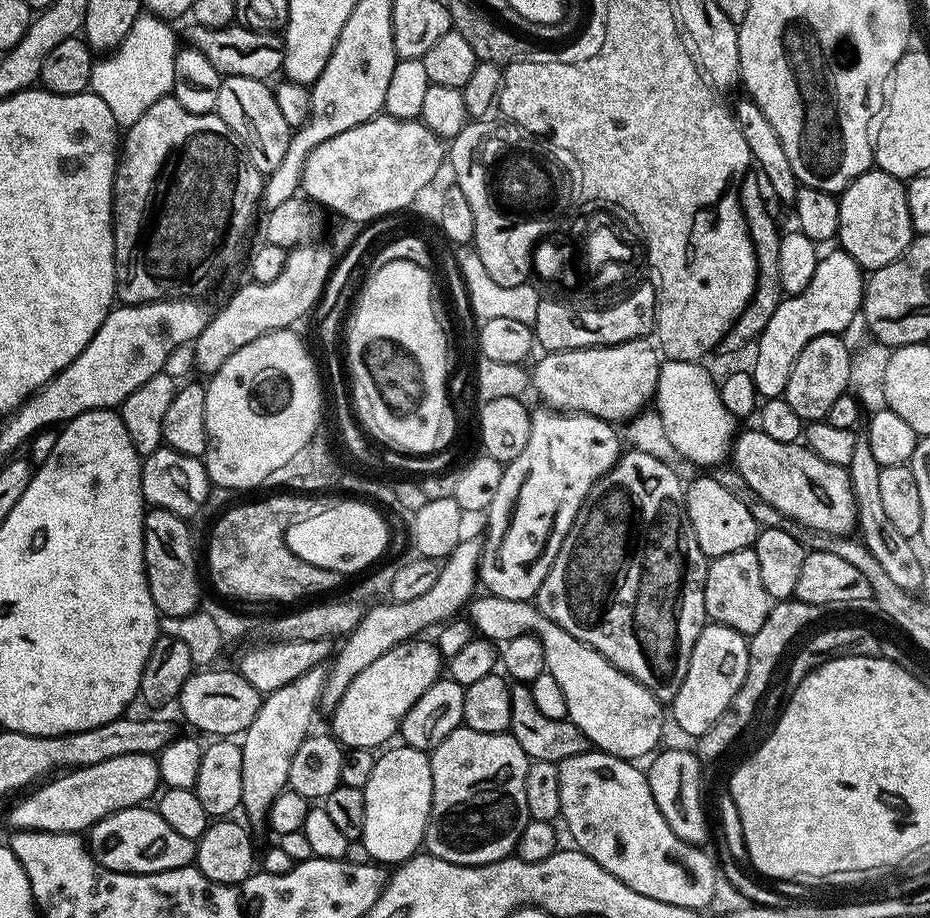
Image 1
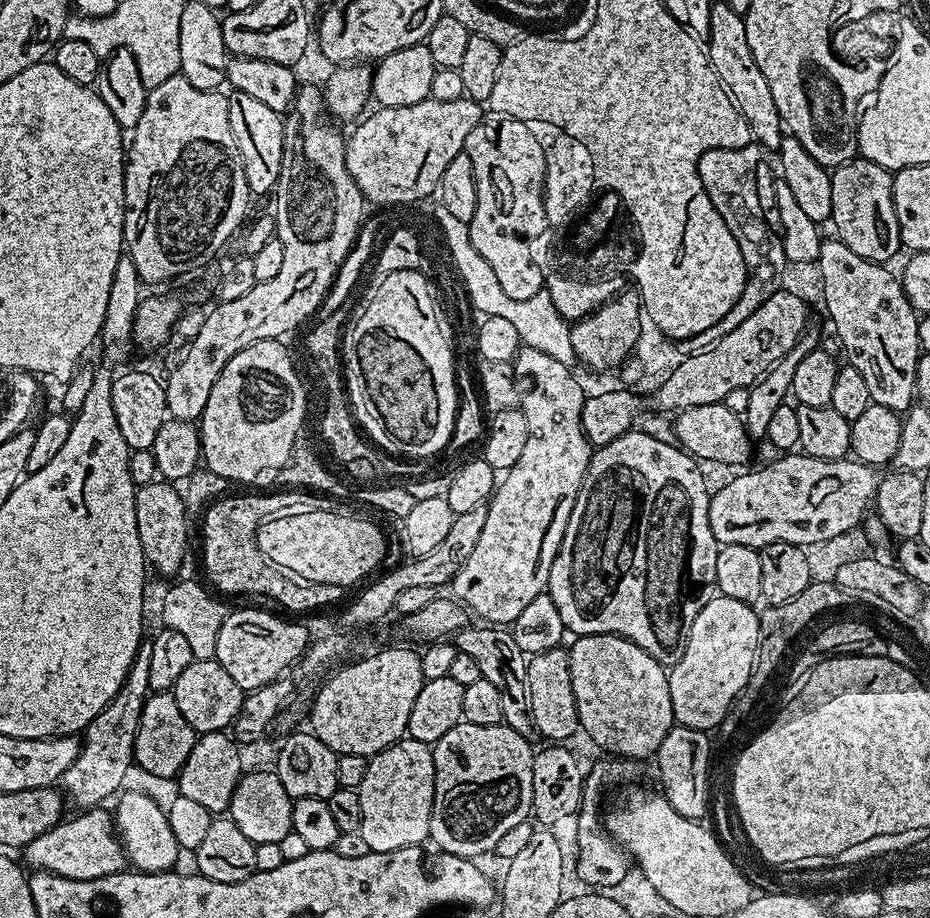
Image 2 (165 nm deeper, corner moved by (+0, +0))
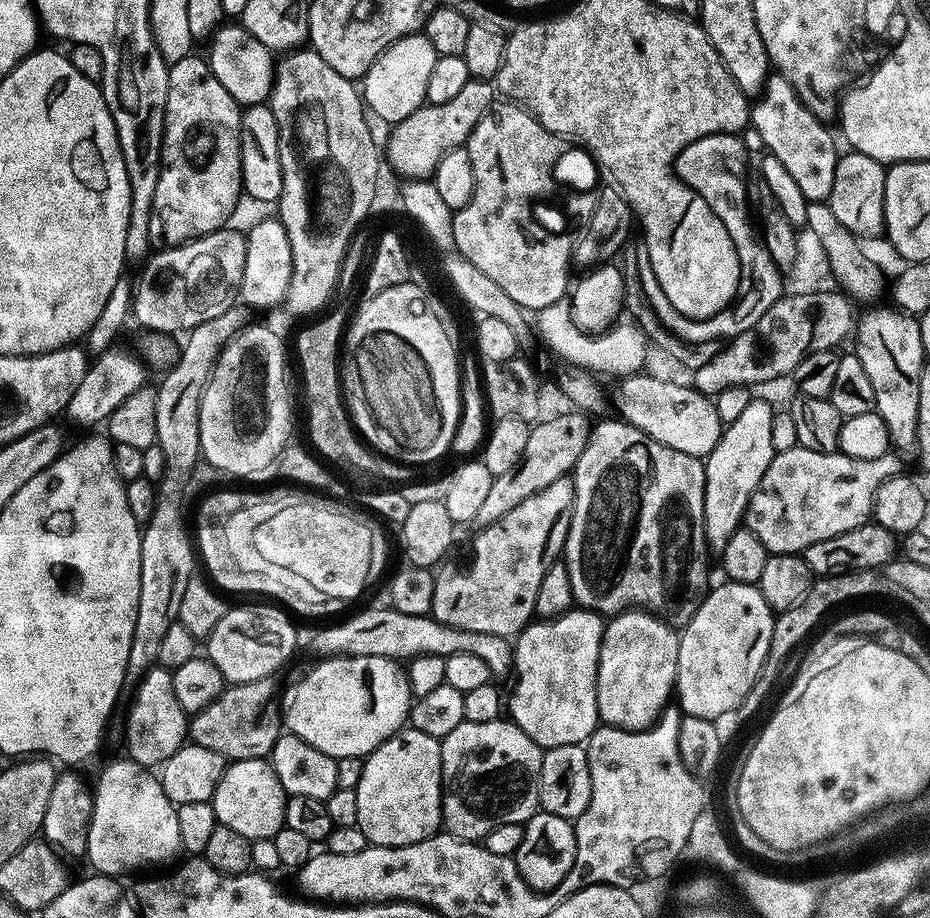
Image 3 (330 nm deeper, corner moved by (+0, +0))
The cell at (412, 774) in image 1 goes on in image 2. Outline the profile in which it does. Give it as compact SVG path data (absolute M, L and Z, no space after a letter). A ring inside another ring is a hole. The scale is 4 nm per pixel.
M401 738L376 753L368 762L366 778L358 789L362 802L360 834L370 852L415 848L429 839L430 814L434 802L434 758L427 744Z

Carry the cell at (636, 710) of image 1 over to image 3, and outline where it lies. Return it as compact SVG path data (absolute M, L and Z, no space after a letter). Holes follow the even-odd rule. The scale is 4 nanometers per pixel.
M648 610L621 612L613 615L605 623L596 679L598 714L605 725L639 731L642 728L651 727L659 720L660 713L669 703L668 694L671 690L673 693L676 684L679 645L680 637L677 629L669 624L667 619Z

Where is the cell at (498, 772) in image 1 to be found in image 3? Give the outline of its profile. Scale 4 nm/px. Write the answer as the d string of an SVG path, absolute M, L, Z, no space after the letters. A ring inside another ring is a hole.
M501 718L494 722L470 722L464 720L450 734L440 741L440 778L444 803L442 805L442 824L451 836L459 840L483 841L494 826L506 822L525 825L540 808L538 798L538 778L542 770L544 752L511 719Z

